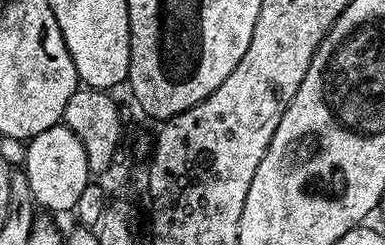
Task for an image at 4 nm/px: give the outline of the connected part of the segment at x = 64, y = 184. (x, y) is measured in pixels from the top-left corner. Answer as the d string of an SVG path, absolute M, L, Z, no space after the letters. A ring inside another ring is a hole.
M64 125L43 129L43 133L28 140L23 170L31 185L34 204L38 208L46 207L49 211L72 212L83 189L91 182L91 172L87 165L87 153L83 153L83 143Z

